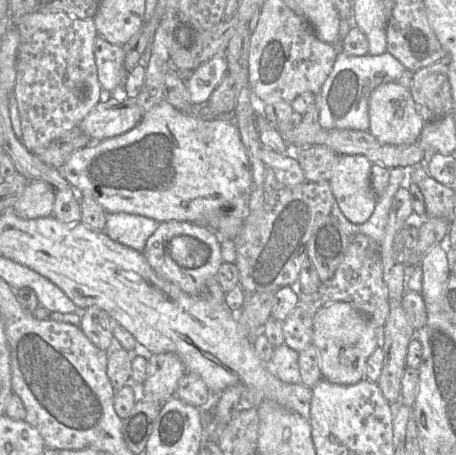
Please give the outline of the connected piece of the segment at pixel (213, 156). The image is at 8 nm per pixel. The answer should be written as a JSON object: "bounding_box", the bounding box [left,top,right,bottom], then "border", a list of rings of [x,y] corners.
{"bounding_box":[57,99,252,240],"border":[[[165,99],[153,106],[144,114],[141,121],[130,131],[99,142],[91,142],[88,146],[73,152],[63,164],[57,168],[63,177],[77,192],[91,196],[106,213],[128,213],[148,217],[159,223],[168,221],[188,221],[193,224],[205,225],[224,239],[234,240],[239,234],[244,220],[249,215],[249,203],[252,190],[252,172],[246,149],[242,143],[239,129],[233,120],[203,120],[191,113],[182,113]]]}

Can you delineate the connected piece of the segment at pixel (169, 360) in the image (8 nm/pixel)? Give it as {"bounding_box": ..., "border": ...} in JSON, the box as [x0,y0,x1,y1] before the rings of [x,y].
{"bounding_box":[143,353,186,402],"border":[[[173,353],[152,354],[148,360],[147,376],[143,382],[147,400],[166,402],[174,396],[179,379],[186,373],[180,358]]]}

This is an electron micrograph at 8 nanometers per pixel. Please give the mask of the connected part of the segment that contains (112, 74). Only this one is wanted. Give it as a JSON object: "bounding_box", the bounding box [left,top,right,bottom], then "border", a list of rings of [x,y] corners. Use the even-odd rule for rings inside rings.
{"bounding_box":[94,35,128,92],"border":[[[98,35],[94,42],[94,56],[102,89],[113,92],[121,88],[128,74],[124,67],[123,46],[112,44]]]}

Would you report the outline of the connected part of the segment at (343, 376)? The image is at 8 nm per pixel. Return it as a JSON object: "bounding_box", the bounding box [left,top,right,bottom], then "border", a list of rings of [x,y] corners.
{"bounding_box":[312,301,380,385],"border":[[[338,301],[321,307],[313,318],[312,343],[319,350],[322,377],[342,385],[364,379],[367,360],[380,346],[380,330],[350,303]]]}

